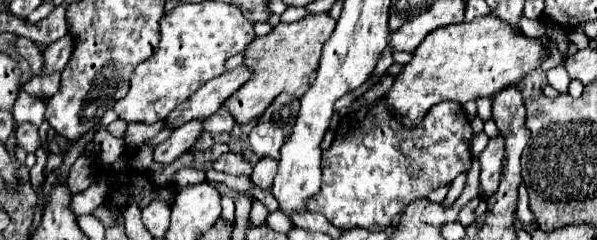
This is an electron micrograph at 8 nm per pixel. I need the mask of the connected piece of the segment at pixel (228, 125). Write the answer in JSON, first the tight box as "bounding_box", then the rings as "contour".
{"bounding_box":[204,107,234,133],"contour":[[[220,107],[220,111],[214,115],[214,119],[208,123],[204,123],[204,131],[210,131],[210,133],[230,133],[234,127],[234,119],[230,119],[230,115],[224,111],[224,107]]]}

